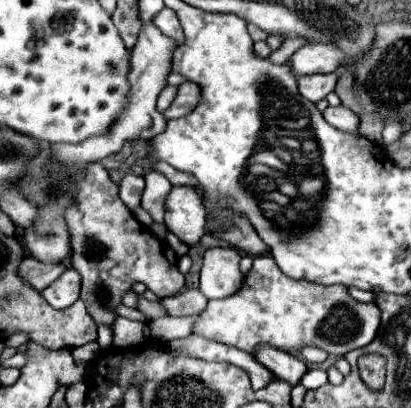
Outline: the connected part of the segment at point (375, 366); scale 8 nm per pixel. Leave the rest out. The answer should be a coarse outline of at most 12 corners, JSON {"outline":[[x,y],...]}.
{"outline":[[379,354],[357,360],[361,380],[379,392],[385,386],[387,362]]}

